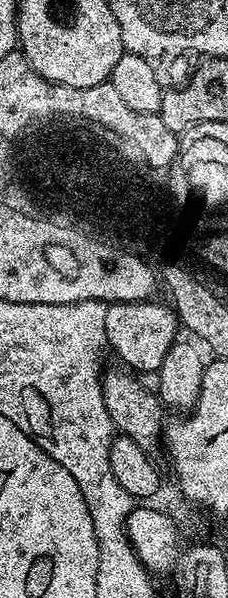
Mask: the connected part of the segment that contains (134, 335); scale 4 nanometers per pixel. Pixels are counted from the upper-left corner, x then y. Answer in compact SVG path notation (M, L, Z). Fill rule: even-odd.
M158 301L116 302L107 305L106 340L109 349L114 349L131 366L126 365L131 371L157 372L164 364L164 356L168 356L168 352L179 337L180 323L177 313L165 301Z

